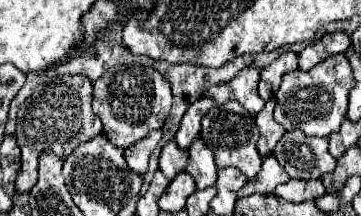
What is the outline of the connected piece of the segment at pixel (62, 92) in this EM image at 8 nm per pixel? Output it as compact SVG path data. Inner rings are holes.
M62 75L40 85L18 111L16 141L22 151L20 173L16 179L18 193L30 193L38 177L38 155L42 151L72 153L78 145L102 133L102 121L92 111L92 83L84 75Z

